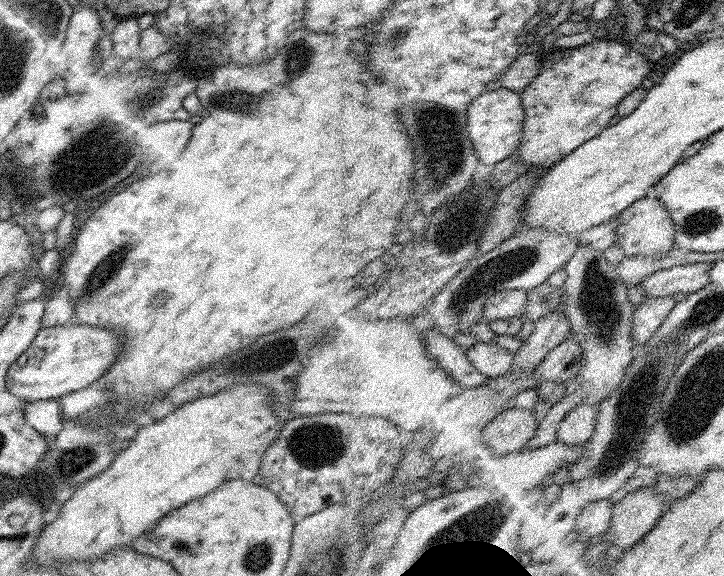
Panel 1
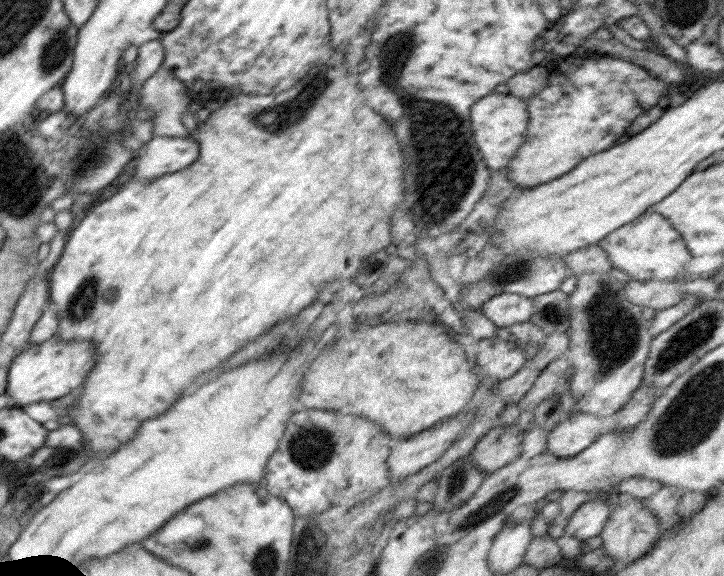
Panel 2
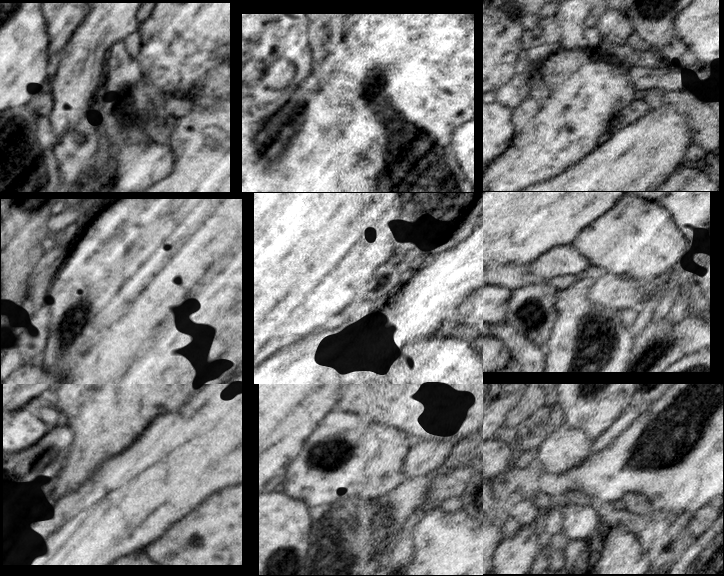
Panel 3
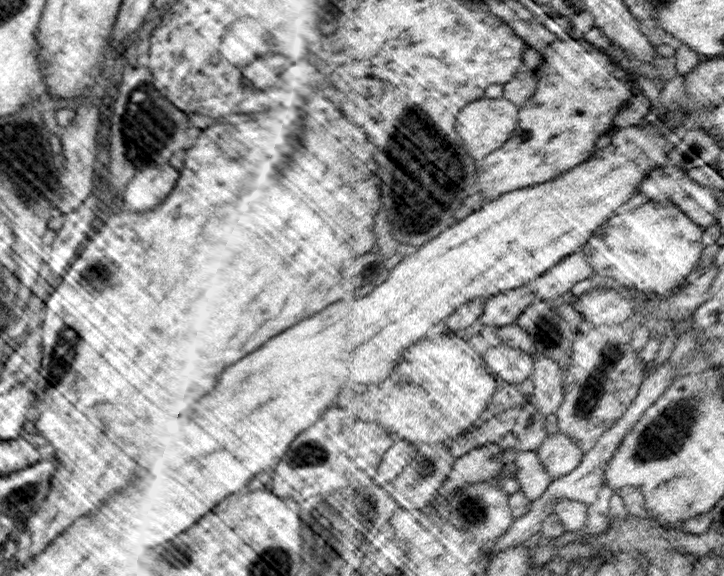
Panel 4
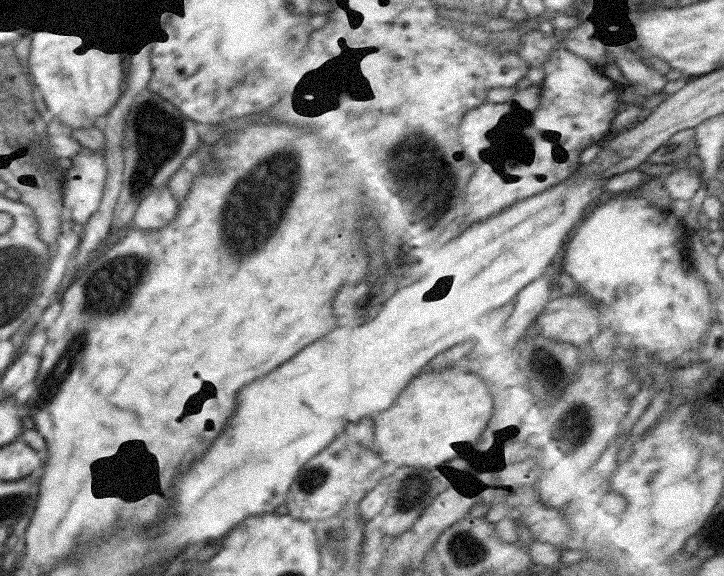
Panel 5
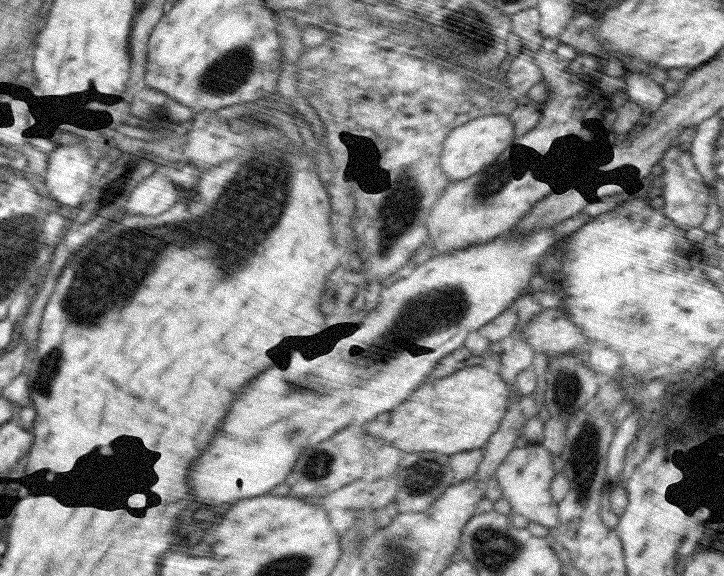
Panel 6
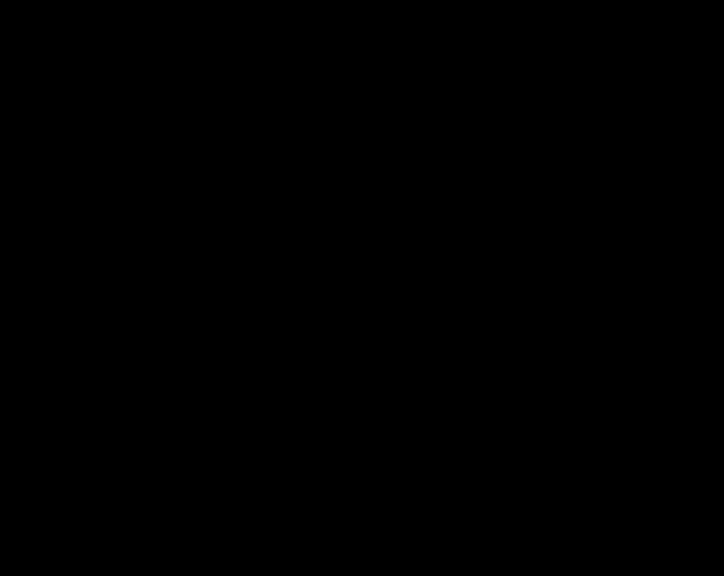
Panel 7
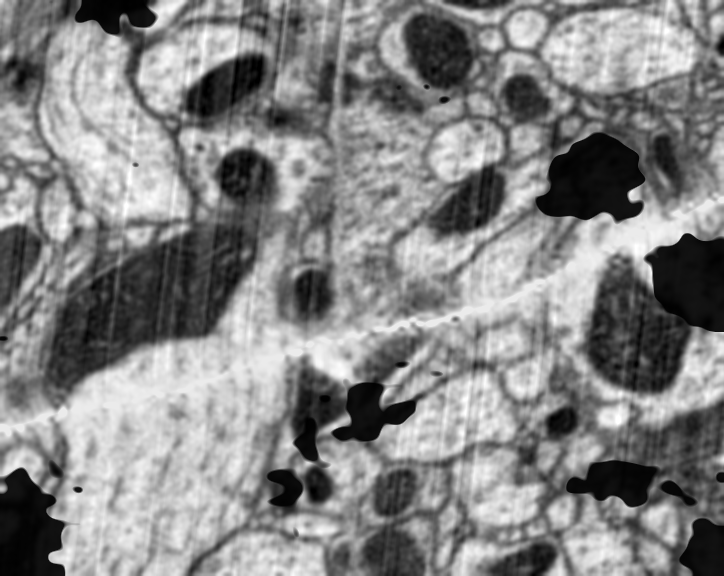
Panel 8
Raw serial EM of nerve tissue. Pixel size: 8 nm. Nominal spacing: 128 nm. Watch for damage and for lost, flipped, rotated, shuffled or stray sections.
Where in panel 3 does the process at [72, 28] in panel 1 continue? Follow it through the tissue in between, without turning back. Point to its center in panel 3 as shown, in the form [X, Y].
[113, 14]

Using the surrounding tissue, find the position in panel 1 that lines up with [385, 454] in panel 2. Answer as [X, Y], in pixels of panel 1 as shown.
[397, 454]

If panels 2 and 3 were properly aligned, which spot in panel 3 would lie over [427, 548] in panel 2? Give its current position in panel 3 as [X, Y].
[460, 534]

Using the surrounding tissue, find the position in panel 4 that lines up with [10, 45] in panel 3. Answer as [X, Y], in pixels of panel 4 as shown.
[20, 53]

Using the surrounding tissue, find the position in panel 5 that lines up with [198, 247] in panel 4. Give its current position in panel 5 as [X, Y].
[200, 255]

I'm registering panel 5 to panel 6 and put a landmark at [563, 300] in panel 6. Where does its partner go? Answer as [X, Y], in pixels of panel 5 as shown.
[559, 293]

